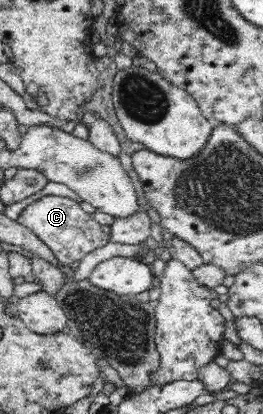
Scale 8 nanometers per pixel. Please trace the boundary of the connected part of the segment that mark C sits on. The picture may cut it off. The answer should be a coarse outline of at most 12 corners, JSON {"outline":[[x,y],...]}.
{"outline":[[43,196],[17,221],[61,268],[109,235],[68,197]]}

